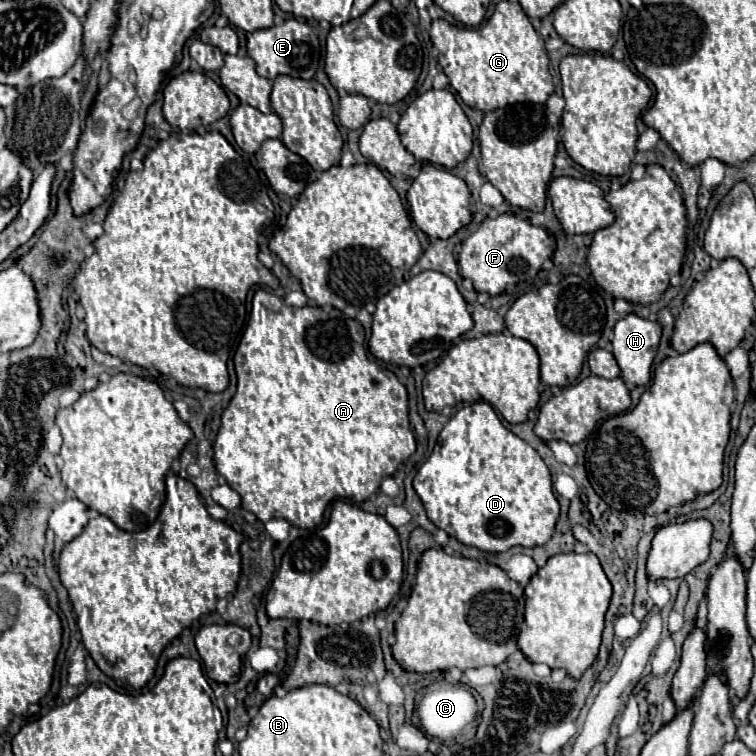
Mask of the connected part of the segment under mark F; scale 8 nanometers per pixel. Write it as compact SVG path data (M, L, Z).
M501 214L497 218L485 218L479 228L463 242L459 252L459 272L469 278L477 292L487 292L489 296L501 294L509 284L533 278L541 264L555 252L555 238L527 220L519 220L513 214Z

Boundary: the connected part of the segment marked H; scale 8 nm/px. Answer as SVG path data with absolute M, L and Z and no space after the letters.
M627 314L615 324L613 356L625 384L643 386L651 380L651 364L659 346L661 326L657 322Z

